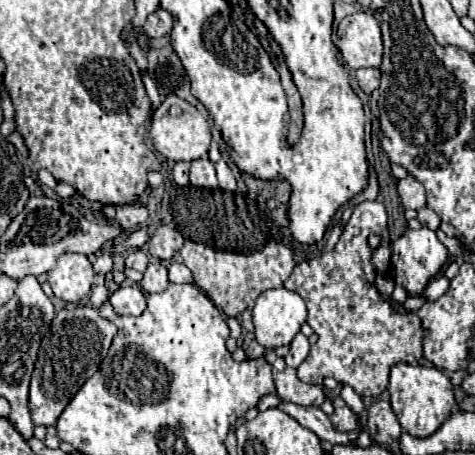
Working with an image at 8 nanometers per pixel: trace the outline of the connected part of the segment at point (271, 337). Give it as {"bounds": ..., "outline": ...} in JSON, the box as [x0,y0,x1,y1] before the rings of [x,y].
{"bounds":[253,289,307,349],"outline":[[[269,289],[257,297],[253,307],[255,339],[265,349],[289,345],[307,319],[305,303],[293,291]]]}

